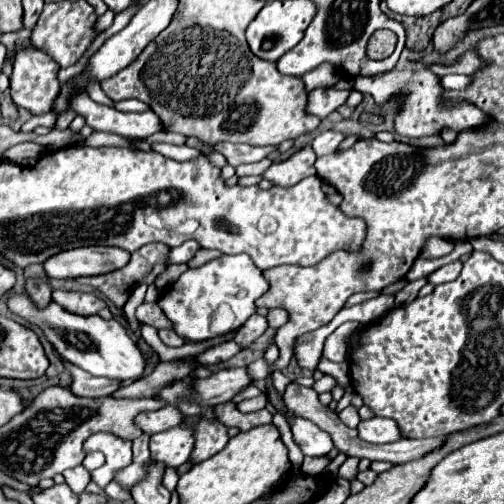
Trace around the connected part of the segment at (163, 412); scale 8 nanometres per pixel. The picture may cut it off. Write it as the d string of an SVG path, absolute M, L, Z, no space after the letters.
M162 407L158 411L144 411L140 415L136 415L136 425L144 431L144 433L158 433L158 431L166 431L170 427L176 427L184 421L184 415L172 407Z

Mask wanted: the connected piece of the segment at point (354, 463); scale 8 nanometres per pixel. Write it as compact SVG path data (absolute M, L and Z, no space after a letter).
M348 457L338 470L338 477L352 481L358 475L359 459L356 457Z

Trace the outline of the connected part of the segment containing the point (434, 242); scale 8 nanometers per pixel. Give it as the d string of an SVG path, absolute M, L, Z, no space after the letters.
M432 237L432 239L428 239L428 243L426 243L426 247L422 249L420 257L444 257L444 255L448 255L452 249L454 249L454 243L452 243L452 241Z

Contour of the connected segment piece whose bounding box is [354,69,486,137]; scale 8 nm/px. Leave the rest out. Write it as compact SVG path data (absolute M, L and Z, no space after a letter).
M392 69L380 77L356 77L354 87L362 93L370 93L378 105L382 105L390 97L402 93L404 105L396 117L396 131L406 137L422 137L422 135L440 133L444 127L450 127L458 133L468 127L478 127L486 119L486 115L480 113L480 109L476 109L476 105L468 105L468 101L456 101L456 105L452 105L452 109L448 109L448 105L440 105L444 89L440 89L440 77L428 69L422 69L422 71Z

